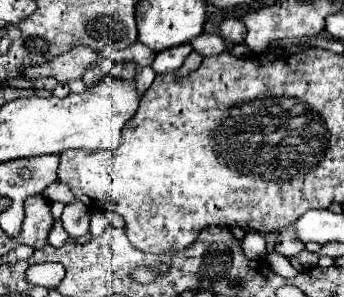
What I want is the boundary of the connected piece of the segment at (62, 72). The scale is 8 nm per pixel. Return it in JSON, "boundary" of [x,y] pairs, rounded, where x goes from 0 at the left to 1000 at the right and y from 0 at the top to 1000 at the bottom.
{"boundary":[[[212,158],[206,172],[160,192],[154,205],[108,226],[84,226],[73,239],[78,266],[113,266],[113,259],[160,259],[172,279],[195,279],[206,266],[235,266],[259,219],[294,205],[294,178],[270,172],[265,158]]]}

